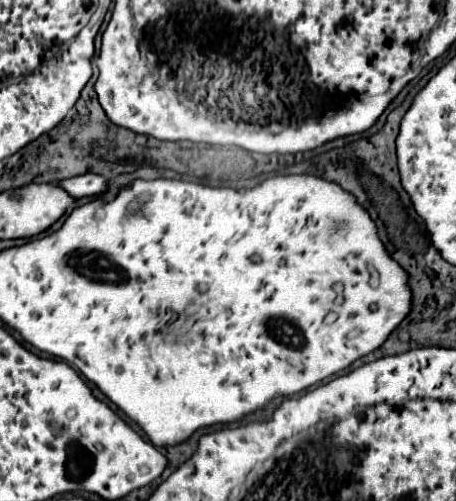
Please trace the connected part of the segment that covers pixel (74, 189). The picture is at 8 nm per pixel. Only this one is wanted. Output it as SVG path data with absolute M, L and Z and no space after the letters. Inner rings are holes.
M80 174L74 178L66 178L56 186L64 188L74 198L96 196L96 194L102 194L106 190L106 178L102 178L98 174Z

